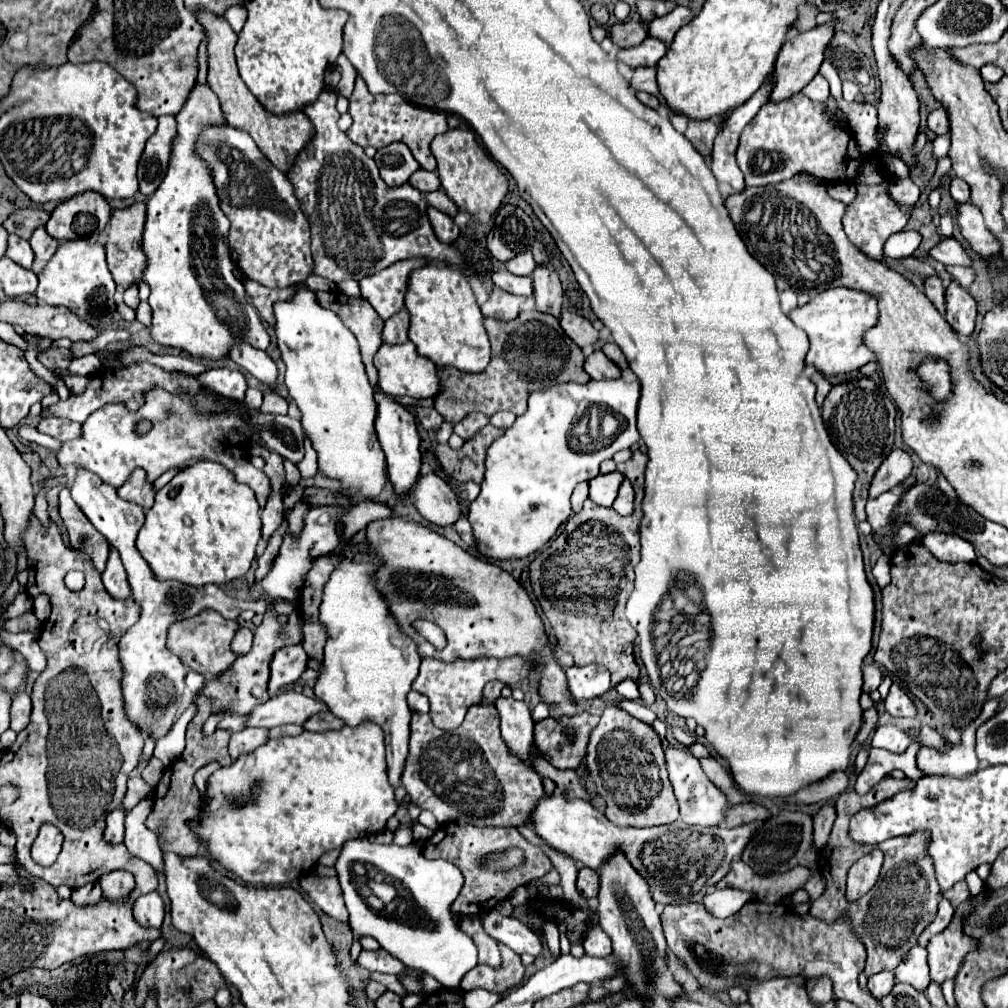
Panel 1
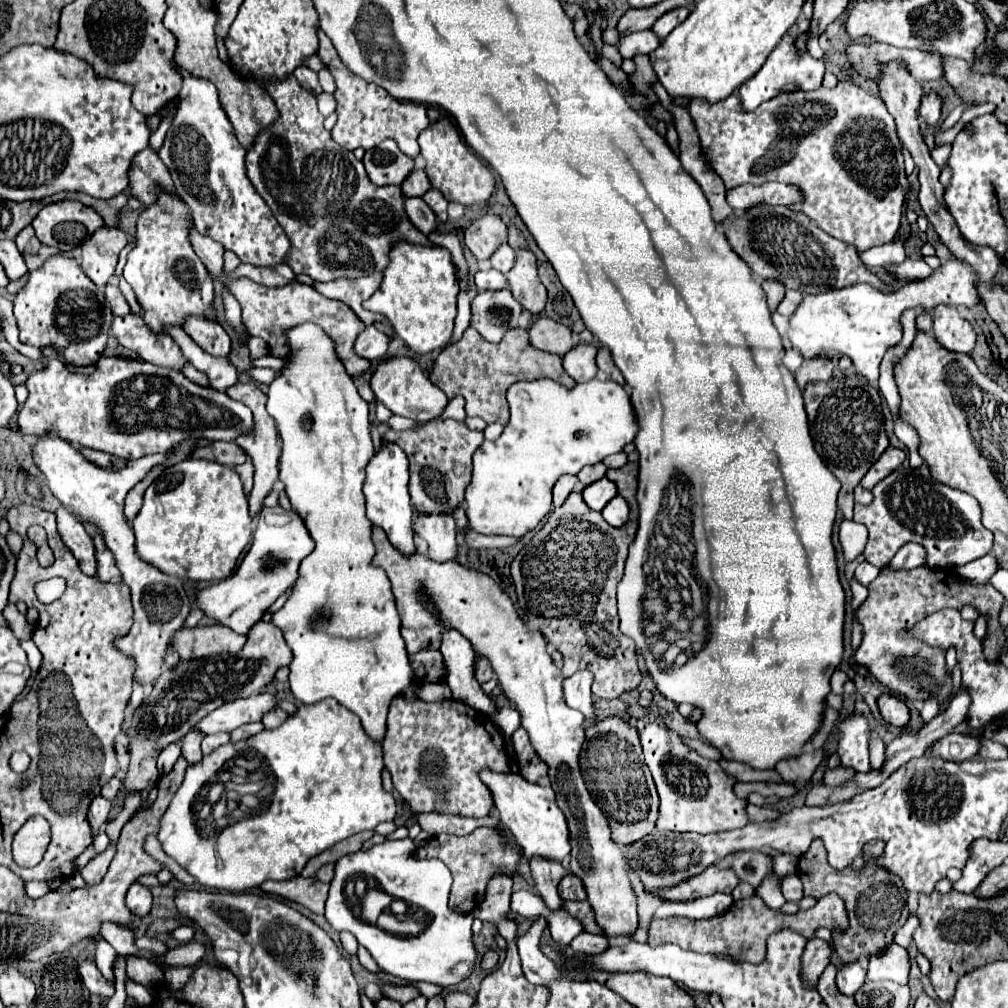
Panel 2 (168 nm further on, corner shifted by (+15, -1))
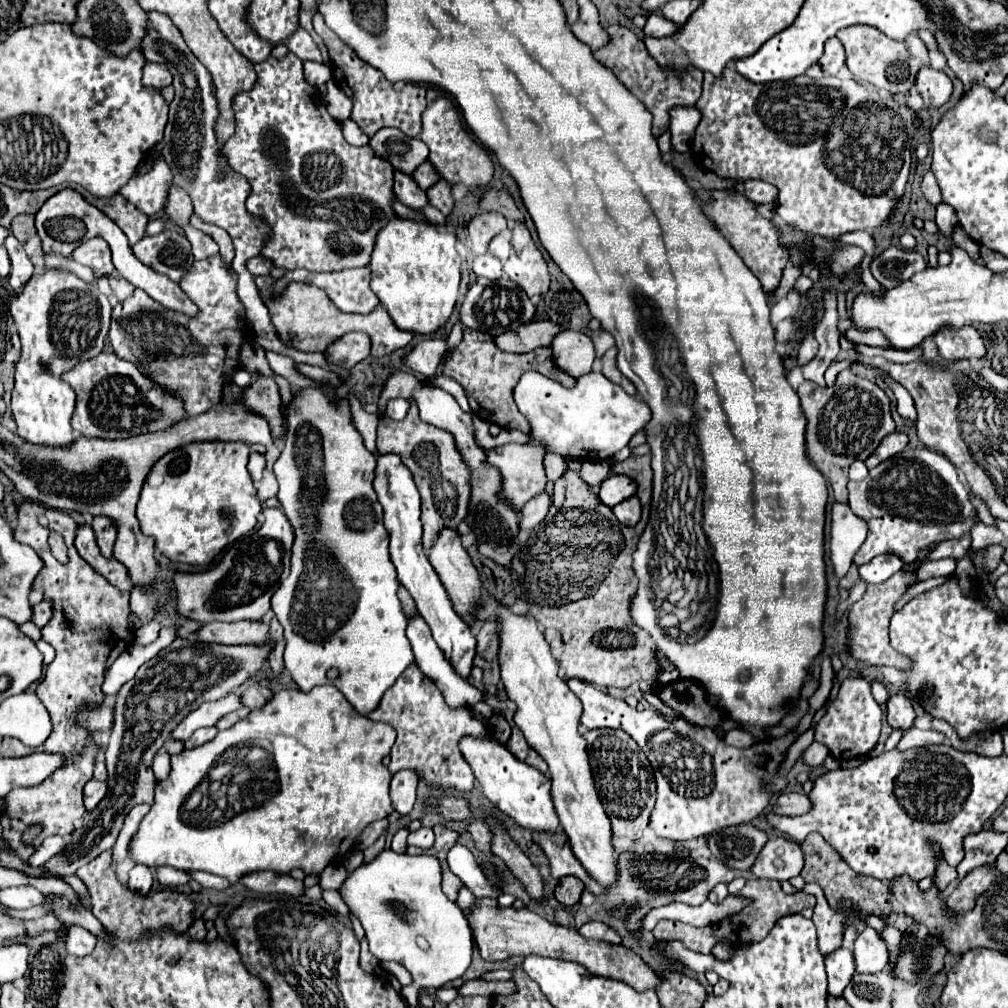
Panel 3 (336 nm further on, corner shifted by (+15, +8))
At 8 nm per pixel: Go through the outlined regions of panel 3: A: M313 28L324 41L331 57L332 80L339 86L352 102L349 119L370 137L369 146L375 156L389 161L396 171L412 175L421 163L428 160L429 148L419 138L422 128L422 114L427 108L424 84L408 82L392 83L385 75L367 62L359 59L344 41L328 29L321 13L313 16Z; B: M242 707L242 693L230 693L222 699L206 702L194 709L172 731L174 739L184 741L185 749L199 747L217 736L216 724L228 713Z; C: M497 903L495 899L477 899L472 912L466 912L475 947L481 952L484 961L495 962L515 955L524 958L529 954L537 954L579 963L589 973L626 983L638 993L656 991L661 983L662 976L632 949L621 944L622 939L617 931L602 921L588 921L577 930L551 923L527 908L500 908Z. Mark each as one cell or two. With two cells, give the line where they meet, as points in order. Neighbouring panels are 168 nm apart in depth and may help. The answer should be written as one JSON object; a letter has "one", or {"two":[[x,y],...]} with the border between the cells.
{"A":{"two":[[370,137],[379,128],[387,126],[396,127],[409,136],[418,137]]},"B":{"two":[[215,726],[197,728],[186,741]]},"C":{"two":[[577,931],[587,938],[620,944]]}}

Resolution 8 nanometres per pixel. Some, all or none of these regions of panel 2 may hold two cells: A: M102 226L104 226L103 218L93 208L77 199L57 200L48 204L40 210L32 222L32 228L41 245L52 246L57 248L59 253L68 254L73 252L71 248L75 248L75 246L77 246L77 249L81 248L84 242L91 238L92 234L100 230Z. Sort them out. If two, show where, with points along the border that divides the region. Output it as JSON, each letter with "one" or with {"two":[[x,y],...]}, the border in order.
{"A":"one"}

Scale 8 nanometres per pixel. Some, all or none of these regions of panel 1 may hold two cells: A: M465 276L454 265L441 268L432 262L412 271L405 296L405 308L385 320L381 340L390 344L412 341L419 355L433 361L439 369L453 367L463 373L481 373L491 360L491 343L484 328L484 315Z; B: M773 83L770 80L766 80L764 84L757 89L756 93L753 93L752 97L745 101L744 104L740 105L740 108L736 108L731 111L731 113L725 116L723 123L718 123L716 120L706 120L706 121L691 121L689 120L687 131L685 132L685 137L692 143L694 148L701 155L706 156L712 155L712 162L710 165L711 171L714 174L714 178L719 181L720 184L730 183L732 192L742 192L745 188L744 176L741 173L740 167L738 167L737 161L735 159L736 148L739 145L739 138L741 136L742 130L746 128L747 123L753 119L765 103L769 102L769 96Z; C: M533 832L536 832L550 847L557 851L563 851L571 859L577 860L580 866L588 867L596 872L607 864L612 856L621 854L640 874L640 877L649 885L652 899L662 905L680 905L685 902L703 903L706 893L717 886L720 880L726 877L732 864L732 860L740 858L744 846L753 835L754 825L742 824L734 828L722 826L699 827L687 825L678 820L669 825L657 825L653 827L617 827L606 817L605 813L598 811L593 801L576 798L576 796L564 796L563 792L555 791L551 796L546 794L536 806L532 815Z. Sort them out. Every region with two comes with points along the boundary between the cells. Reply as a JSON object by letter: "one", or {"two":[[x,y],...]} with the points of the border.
{"A":{"two":[[405,307],[409,314],[407,332],[409,339]]},"B":{"two":[[720,123],[717,133],[713,138],[710,149],[711,153]]},"C":"one"}

